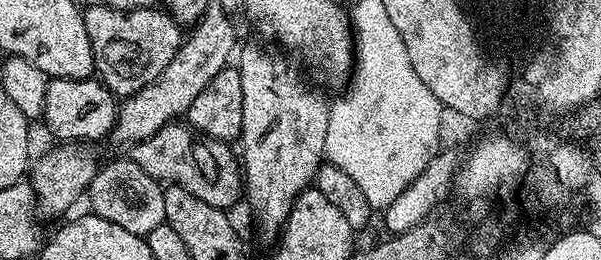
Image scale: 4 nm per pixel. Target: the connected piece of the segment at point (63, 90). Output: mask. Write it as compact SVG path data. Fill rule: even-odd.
M99 78L53 79L46 85L46 105L42 123L48 126L56 141L96 141L111 136L112 126L116 124L118 110L117 96L113 95Z

